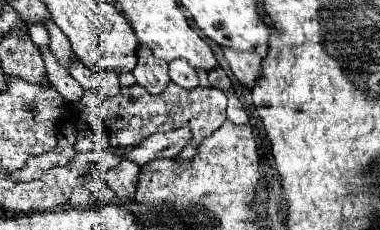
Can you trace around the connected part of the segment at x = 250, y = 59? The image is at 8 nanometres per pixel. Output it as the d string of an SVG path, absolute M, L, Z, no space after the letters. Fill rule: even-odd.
M258 46L252 54L242 54L238 50L224 50L224 58L228 60L234 76L246 86L254 86L262 76L262 58L268 54L266 46Z

